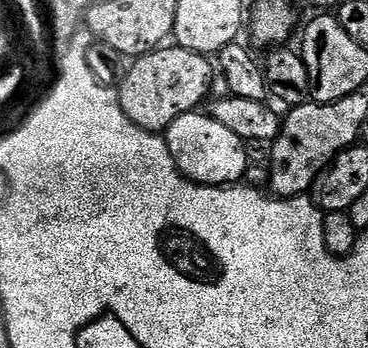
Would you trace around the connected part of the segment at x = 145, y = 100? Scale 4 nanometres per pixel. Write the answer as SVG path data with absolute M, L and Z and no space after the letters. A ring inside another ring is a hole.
M177 44L152 50L141 58L133 59L121 86L116 90L124 116L128 116L128 120L132 120L132 124L141 130L164 132L177 117L197 111L202 106L202 97L210 94L210 80L216 73L212 62L210 67L210 62L207 55L186 50Z

